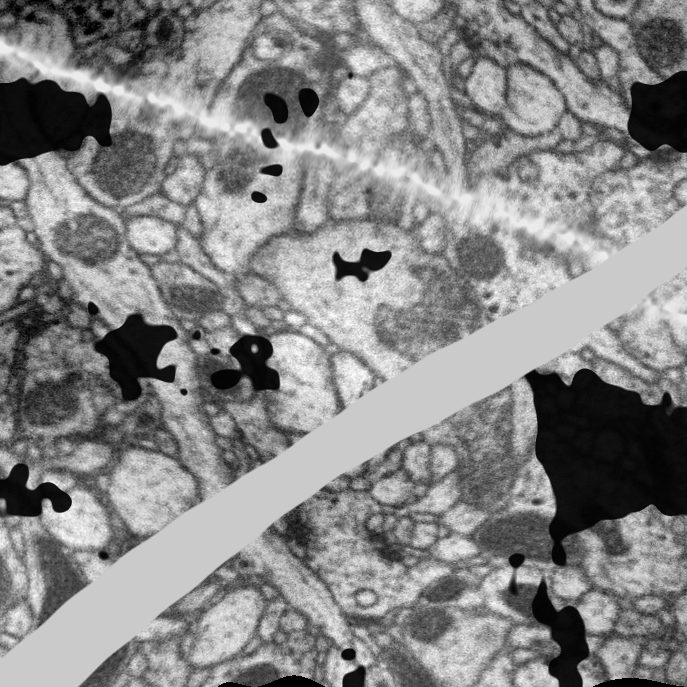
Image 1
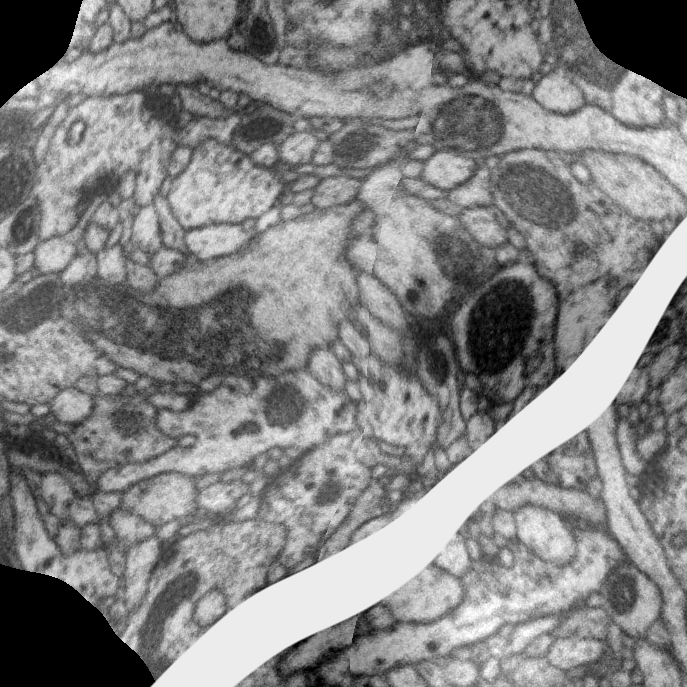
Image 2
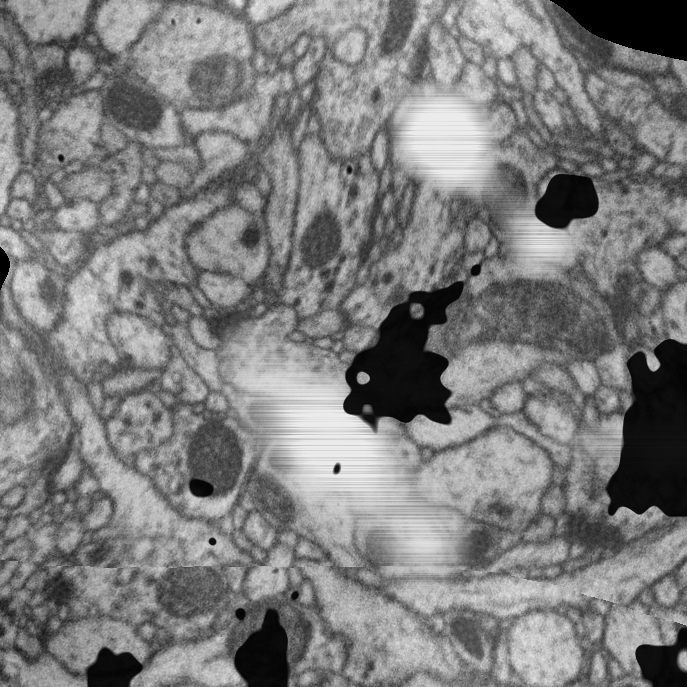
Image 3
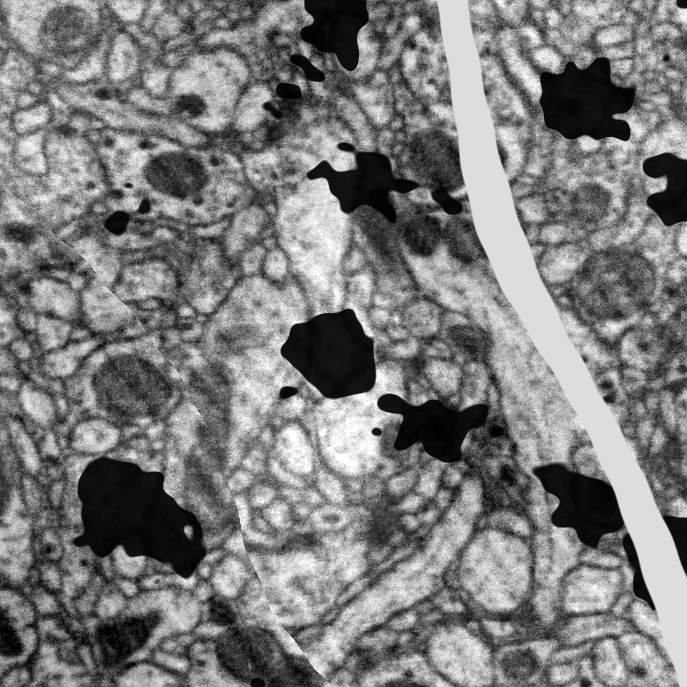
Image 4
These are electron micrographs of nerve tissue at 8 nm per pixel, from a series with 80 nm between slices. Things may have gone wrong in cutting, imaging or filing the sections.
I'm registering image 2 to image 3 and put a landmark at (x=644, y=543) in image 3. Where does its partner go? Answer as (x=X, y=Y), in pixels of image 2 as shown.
(x=128, y=82)

